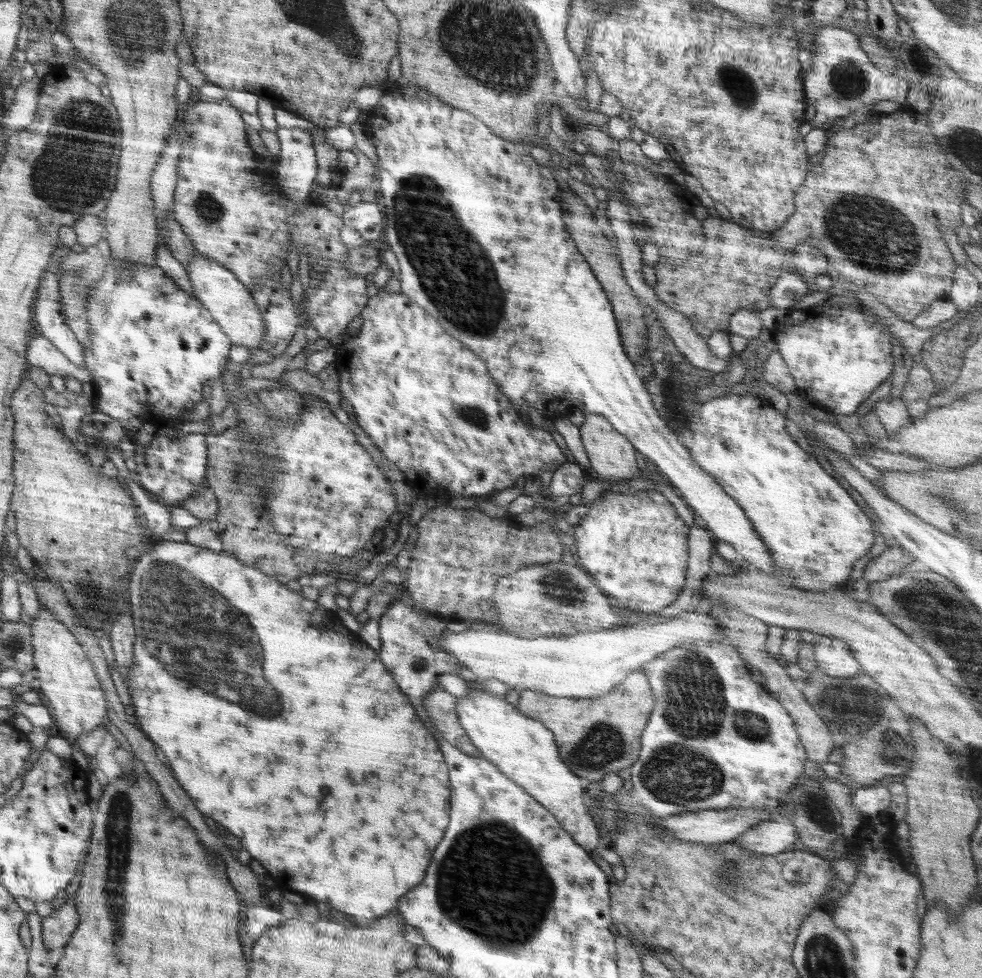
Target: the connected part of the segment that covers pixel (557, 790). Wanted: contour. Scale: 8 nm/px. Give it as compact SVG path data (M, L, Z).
M472 690L457 700L458 722L482 757L547 808L576 844L587 852L598 848L599 830L584 799L588 782L574 775L560 760L553 732L539 720L522 714L503 698L484 691Z

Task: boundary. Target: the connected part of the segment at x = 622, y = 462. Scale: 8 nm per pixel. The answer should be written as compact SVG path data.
M585 413L579 432L582 435L581 440L590 460L591 468L599 474L599 478L606 480L636 478L639 472L636 462L637 450L628 439L614 430L607 418L594 413Z

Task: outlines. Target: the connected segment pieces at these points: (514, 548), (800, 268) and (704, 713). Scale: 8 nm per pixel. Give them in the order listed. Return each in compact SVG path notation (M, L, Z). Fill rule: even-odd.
M442 505L428 510L417 524L418 542L411 552L411 562L404 587L418 604L438 618L449 616L458 620L486 620L496 616L492 606L492 590L498 578L532 564L560 560L562 536L557 529L546 526L522 528L504 518L488 518L480 509L456 509Z
M808 243L797 244L793 248L792 261L797 273L810 278L810 283L818 274L830 274L830 264L819 248Z
M722 640L722 642L715 642L714 646L712 646L711 644L702 644L702 642L700 642L700 644L694 644L694 646L688 646L686 648L672 648L672 650L666 650L664 654L660 654L660 656L656 658L656 660L650 660L650 662L646 662L646 664L642 666L642 670L644 670L644 672L646 672L646 676L650 678L648 682L650 682L650 688L652 688L652 694L654 694L654 710L652 710L652 714L650 714L648 719L648 724L642 731L642 736L640 739L641 749L639 752L639 758L634 762L634 765L630 766L630 772L632 773L630 782L632 782L633 786L633 795L657 818L677 815L688 811L696 812L704 810L722 810L723 808L757 808L758 810L777 810L780 804L784 802L784 796L788 794L788 790L792 788L795 780L804 774L805 764L807 762L807 754L805 748L800 742L794 721L790 718L790 715L788 712L786 712L786 709L782 707L782 705L780 705L780 703L778 703L778 701L776 701L774 697L772 697L772 695L770 695L770 691L768 691L768 689L766 689L764 685L752 681L751 671L748 663L739 656L736 648L734 646L730 646L728 642L729 640L726 640L726 642L724 642L724 640Z

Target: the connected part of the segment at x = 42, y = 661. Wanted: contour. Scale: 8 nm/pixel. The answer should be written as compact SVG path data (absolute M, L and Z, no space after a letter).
M44 606L32 619L29 628L32 634L32 647L34 647L34 667L37 672L36 689L48 699L49 709L59 733L65 737L77 739L81 734L98 727L104 728L108 720L108 702L104 702L105 692L102 692L101 681L98 680L97 674L92 672L93 664L90 664L91 661L86 658L82 650L83 646L77 641L76 635L62 625L54 613Z

